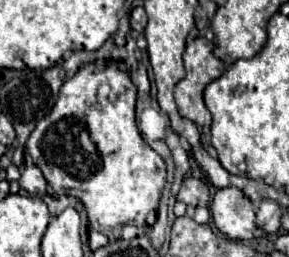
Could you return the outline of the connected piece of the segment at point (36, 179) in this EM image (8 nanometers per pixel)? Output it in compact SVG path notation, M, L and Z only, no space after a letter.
M35 164L25 166L25 168L21 170L19 186L21 186L23 190L27 190L29 194L37 194L37 196L41 196L41 194L47 192L47 182L45 182L45 178L43 178L43 172L41 172Z

